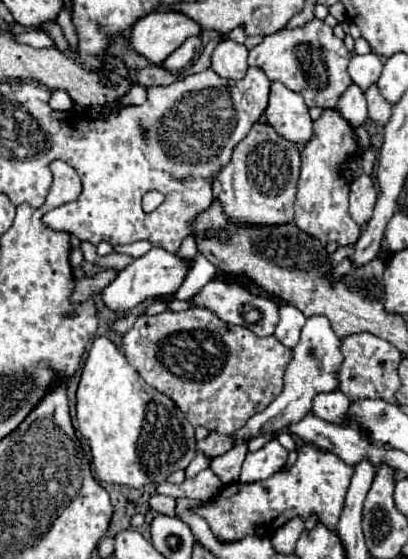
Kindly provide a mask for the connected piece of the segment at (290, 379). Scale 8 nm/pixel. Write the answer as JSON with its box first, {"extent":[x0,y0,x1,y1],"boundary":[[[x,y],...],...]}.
{"extent":[235,317,341,439],"boundary":[[[309,317],[301,329],[301,339],[293,347],[293,357],[285,369],[285,385],[281,395],[261,413],[247,421],[243,429],[235,433],[235,439],[253,439],[261,433],[273,433],[289,427],[293,421],[299,421],[313,407],[313,397],[317,393],[333,393],[339,389],[339,371],[341,371],[341,339],[333,333],[325,317]]]}

